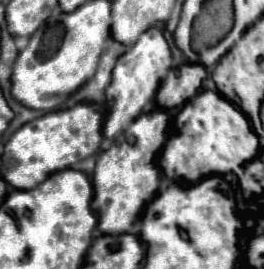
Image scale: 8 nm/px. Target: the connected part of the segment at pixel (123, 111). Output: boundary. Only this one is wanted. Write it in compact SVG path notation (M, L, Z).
M150 27L150 31L144 31L140 39L118 59L114 71L112 71L112 83L106 89L106 105L108 115L104 121L104 137L114 137L122 133L142 111L146 105L150 105L156 99L158 87L166 73L172 67L172 51L168 41L164 39L162 31L156 27Z

